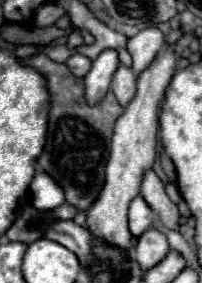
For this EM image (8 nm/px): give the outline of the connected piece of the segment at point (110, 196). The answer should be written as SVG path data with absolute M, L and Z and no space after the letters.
M172 31L168 35L166 47L156 55L146 71L138 75L138 91L134 99L126 105L124 113L118 117L112 137L112 151L106 165L106 185L96 199L96 203L88 211L88 229L106 243L112 243L122 249L130 249L130 229L128 229L128 205L140 193L142 175L152 169L156 157L156 135L158 135L158 109L164 97L164 91L176 71L176 57L170 51L170 45L180 37L180 31Z

